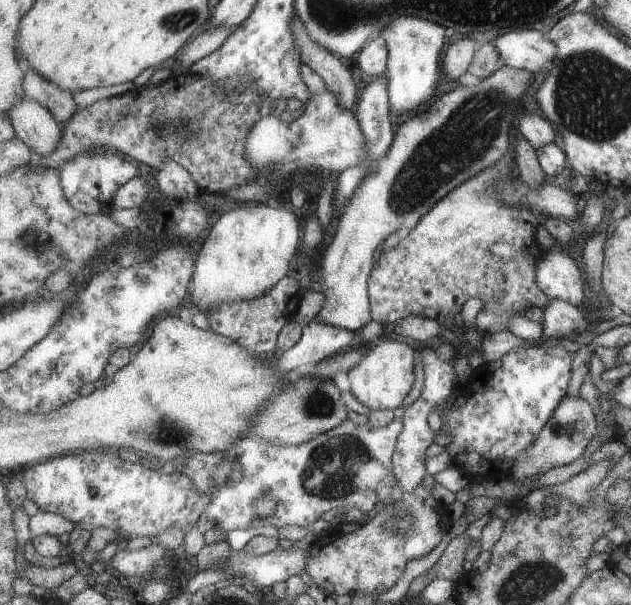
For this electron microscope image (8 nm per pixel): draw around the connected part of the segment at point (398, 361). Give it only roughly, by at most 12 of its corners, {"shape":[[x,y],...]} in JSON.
{"shape":[[380,341],[348,374],[370,410],[405,407],[417,351]]}

